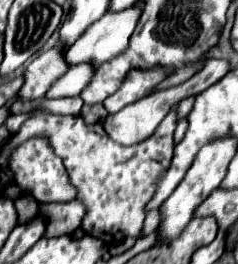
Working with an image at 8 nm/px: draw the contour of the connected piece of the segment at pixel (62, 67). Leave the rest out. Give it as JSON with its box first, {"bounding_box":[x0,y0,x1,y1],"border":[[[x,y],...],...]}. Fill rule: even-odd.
{"bounding_box":[19,46,67,102],"border":[[[59,46],[43,52],[41,56],[37,56],[25,70],[25,82],[19,90],[19,100],[21,102],[35,102],[45,98],[47,90],[51,88],[51,84],[61,78],[67,72],[67,64],[63,60],[63,52],[59,50]]]}

